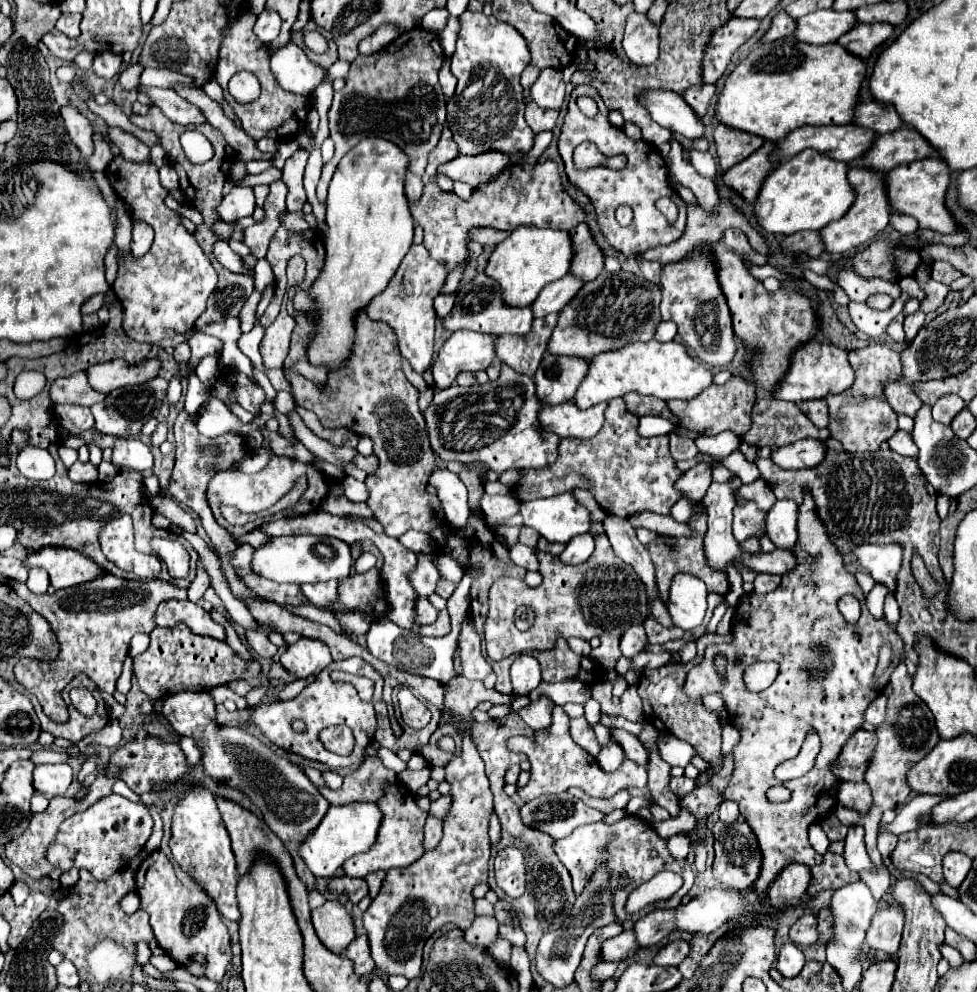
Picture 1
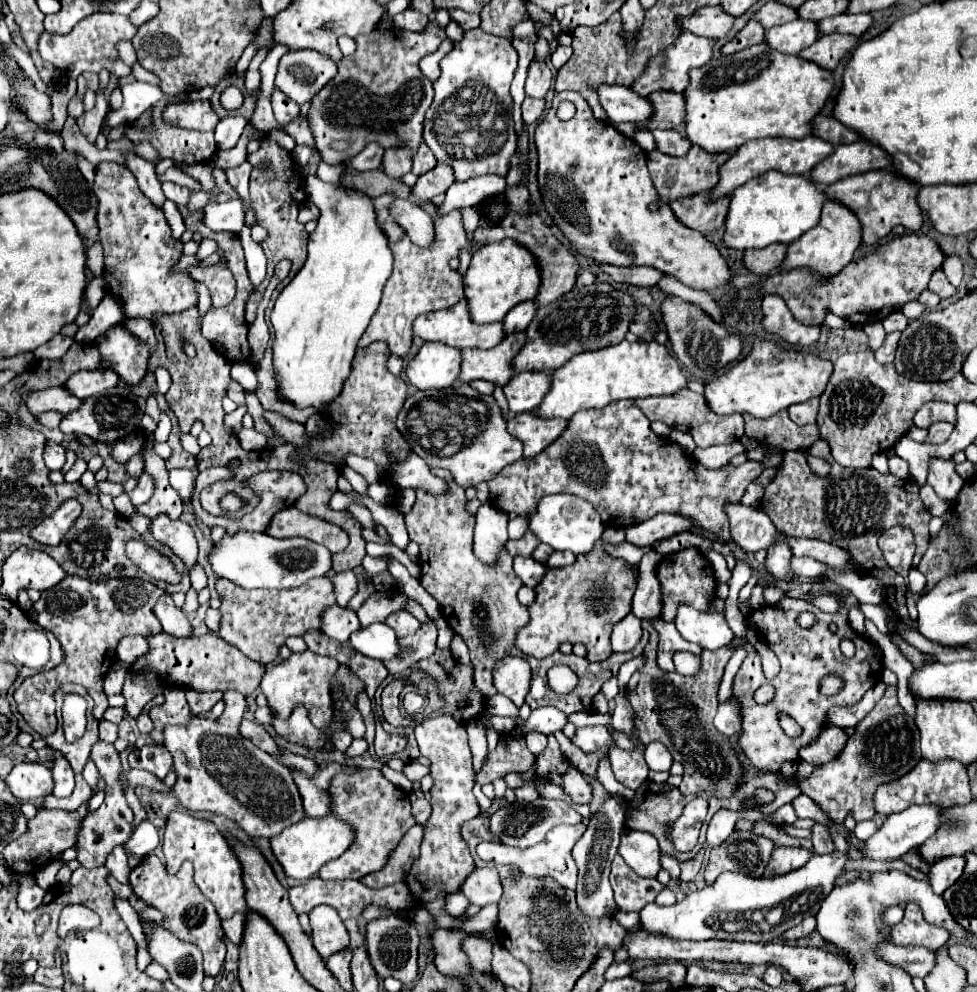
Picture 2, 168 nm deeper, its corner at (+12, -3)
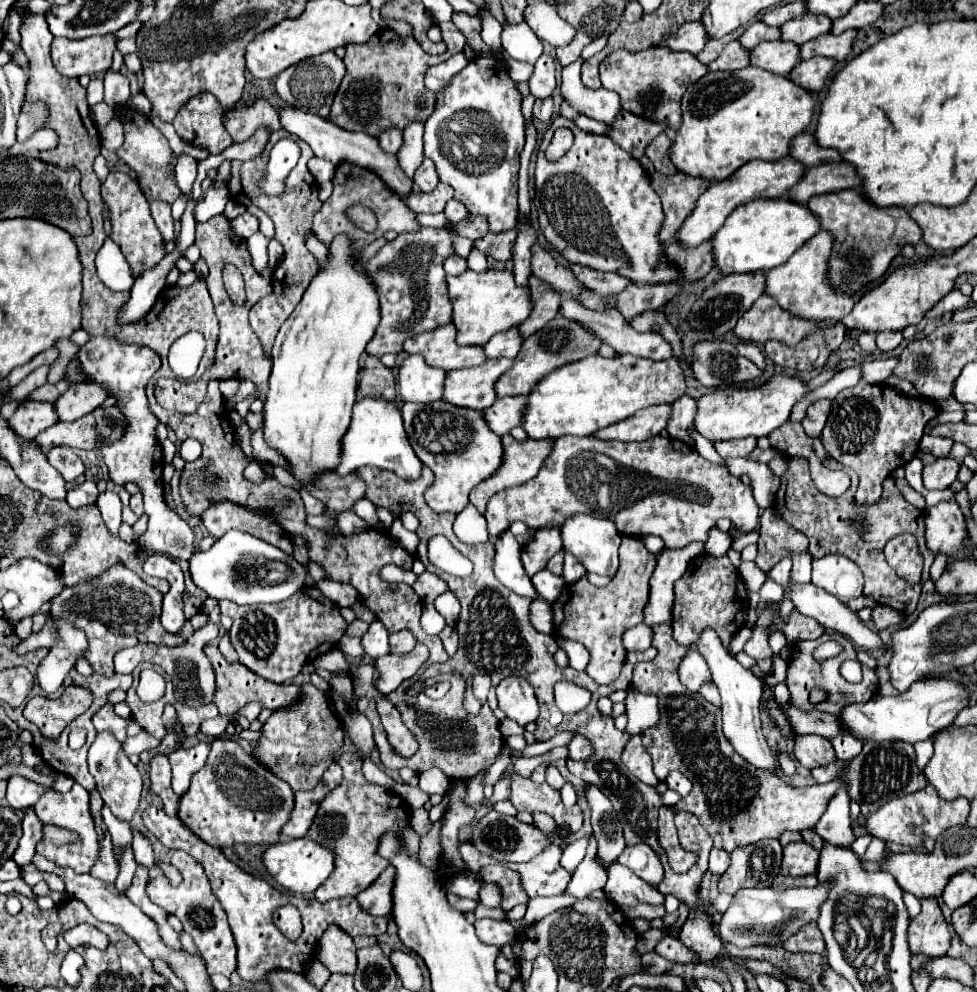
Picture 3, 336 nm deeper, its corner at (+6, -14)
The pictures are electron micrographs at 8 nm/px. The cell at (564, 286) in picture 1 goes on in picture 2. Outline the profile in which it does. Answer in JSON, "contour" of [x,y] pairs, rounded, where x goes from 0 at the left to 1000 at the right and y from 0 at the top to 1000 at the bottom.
{"contour":[[[538,302],[536,306],[530,306],[528,310],[524,310],[524,315],[520,315],[520,319],[516,321],[516,333],[518,333],[518,337],[538,333],[538,329],[549,319],[549,310],[551,310],[549,302]]]}

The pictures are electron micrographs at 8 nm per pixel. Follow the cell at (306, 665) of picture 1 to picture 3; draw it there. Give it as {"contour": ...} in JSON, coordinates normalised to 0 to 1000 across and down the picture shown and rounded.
{"contour":[[[321,691],[309,693],[309,705],[293,715],[278,719],[278,723],[268,733],[268,745],[264,747],[264,755],[258,759],[268,773],[291,785],[299,797],[321,795],[330,779],[338,769],[342,769],[344,759],[350,755],[350,731],[334,707],[334,701],[325,697]]]}

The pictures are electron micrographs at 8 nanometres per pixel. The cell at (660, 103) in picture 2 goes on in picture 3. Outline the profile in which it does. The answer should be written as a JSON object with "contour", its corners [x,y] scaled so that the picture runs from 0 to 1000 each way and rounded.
{"contour":[[[635,112],[633,120],[628,120],[628,124],[624,124],[622,138],[628,140],[649,160],[655,160],[659,156],[661,146],[671,136],[676,136],[680,132],[682,132],[680,124],[669,124],[669,122],[657,120],[653,116],[645,116],[641,112]]]}

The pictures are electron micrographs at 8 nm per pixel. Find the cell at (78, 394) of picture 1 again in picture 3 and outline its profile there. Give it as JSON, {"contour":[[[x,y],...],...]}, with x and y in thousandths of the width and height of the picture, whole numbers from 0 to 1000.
{"contour":[[[27,404],[18,414],[8,422],[8,430],[23,443],[35,443],[41,434],[59,426],[53,406],[45,404]]]}

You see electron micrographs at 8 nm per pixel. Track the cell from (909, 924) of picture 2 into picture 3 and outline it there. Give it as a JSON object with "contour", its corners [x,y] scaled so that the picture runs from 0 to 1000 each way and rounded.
{"contour":[[[944,906],[944,918],[931,928],[929,951],[933,961],[964,965],[972,955],[972,939],[958,906]]]}

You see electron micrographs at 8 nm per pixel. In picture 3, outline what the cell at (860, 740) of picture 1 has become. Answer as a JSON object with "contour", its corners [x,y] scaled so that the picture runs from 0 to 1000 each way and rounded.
{"contour":[[[819,741],[813,745],[813,761],[819,767],[819,771],[833,775],[841,773],[845,769],[856,767],[854,755],[847,745],[837,741]]]}

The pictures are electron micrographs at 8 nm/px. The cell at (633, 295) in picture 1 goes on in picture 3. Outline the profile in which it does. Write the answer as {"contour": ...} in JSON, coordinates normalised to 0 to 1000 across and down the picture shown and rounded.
{"contour":[[[575,318],[567,320],[557,332],[553,332],[551,336],[547,336],[545,340],[540,340],[536,346],[534,346],[534,352],[532,356],[528,358],[526,362],[526,368],[514,376],[510,380],[510,384],[506,386],[506,394],[508,394],[508,400],[528,400],[528,398],[540,398],[542,392],[555,382],[555,378],[567,374],[569,370],[577,368],[577,366],[585,366],[585,364],[592,364],[596,360],[602,360],[602,358],[608,358],[610,352],[614,350],[616,346],[612,342],[608,342],[600,332],[596,332],[592,326],[585,326],[581,322],[577,322]]]}

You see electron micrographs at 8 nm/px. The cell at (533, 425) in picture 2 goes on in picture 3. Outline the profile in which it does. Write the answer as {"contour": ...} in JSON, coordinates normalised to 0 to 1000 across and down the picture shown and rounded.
{"contour":[[[516,439],[514,451],[516,451],[514,471],[506,479],[502,479],[502,483],[489,487],[485,495],[481,495],[481,507],[487,509],[491,517],[497,515],[497,507],[506,497],[542,485],[555,471],[555,463],[563,459],[565,445],[538,443],[530,447],[524,439]]]}

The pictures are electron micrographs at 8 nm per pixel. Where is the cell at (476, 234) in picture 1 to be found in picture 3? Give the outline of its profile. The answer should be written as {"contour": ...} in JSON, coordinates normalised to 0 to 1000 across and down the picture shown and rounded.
{"contour":[[[547,277],[542,279],[542,301],[547,301],[547,314],[530,330],[530,334],[536,342],[547,338],[549,334],[553,334],[563,322],[569,320],[569,316],[573,311],[571,293],[567,293],[565,289],[561,289],[557,283],[549,281]]]}

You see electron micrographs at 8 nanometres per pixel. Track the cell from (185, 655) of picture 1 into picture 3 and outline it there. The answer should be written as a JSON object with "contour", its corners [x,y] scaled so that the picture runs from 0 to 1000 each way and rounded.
{"contour":[[[213,650],[209,656],[211,656],[213,664],[219,670],[221,691],[223,691],[223,697],[221,697],[221,703],[219,703],[219,711],[225,715],[225,721],[240,723],[256,707],[268,707],[270,713],[276,715],[276,717],[287,717],[291,713],[297,713],[301,709],[305,709],[305,705],[309,701],[309,693],[307,691],[282,691],[282,689],[276,689],[276,686],[268,684],[266,680],[260,680],[258,676],[248,672],[248,668],[233,668],[221,650]]]}

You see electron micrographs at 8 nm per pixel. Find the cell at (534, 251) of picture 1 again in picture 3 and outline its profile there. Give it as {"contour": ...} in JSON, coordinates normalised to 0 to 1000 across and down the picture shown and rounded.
{"contour":[[[479,271],[469,279],[459,277],[456,285],[463,303],[463,326],[467,330],[467,344],[471,348],[497,348],[504,338],[532,328],[545,314],[542,293],[530,289],[522,273],[502,271],[497,275],[487,275]]]}

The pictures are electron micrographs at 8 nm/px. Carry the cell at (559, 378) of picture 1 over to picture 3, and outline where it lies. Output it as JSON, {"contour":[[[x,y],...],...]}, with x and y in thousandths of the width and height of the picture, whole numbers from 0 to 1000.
{"contour":[[[514,400],[514,402],[508,402],[499,412],[495,412],[493,420],[497,422],[497,428],[502,430],[502,434],[514,441],[524,430],[534,426],[536,412],[538,412],[536,400]]]}

